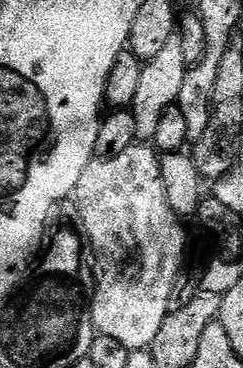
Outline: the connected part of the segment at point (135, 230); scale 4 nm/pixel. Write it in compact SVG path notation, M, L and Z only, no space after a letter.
M135 142L131 148L123 150L116 156L100 155L92 160L89 166L85 166L85 174L81 174L73 193L73 201L75 200L76 206L79 207L79 220L83 223L84 234L82 235L89 245L89 252L91 248L92 254L95 255L95 297L90 297L89 300L91 320L95 324L98 335L117 338L121 346L132 350L150 349L153 338L157 338L157 330L161 330L161 322L165 322L168 312L173 307L171 295L175 292L175 283L179 280L179 267L183 264L183 228L179 225L182 223L165 198L165 182L161 182L159 157L160 153L154 147L143 142Z

